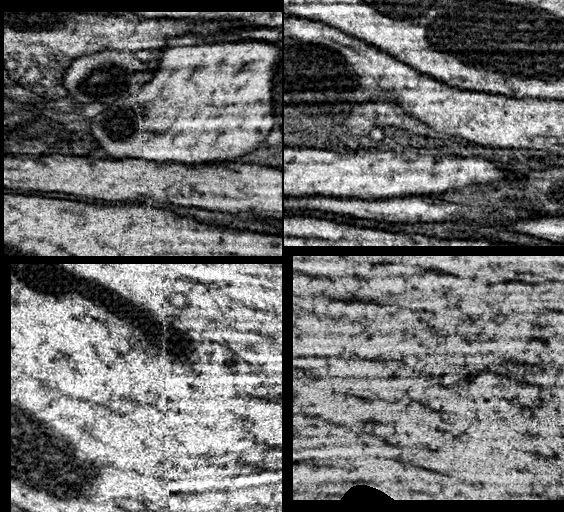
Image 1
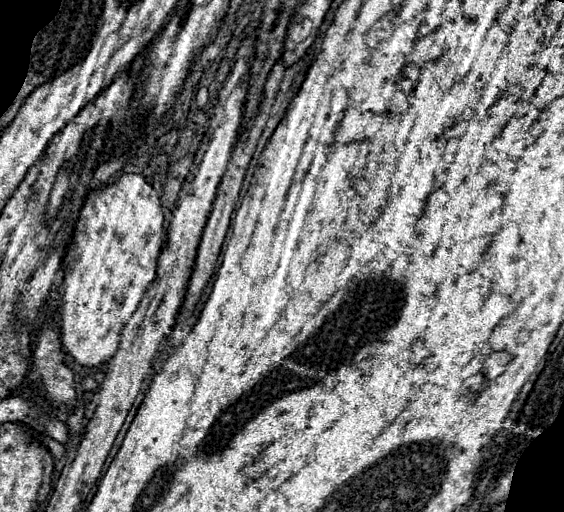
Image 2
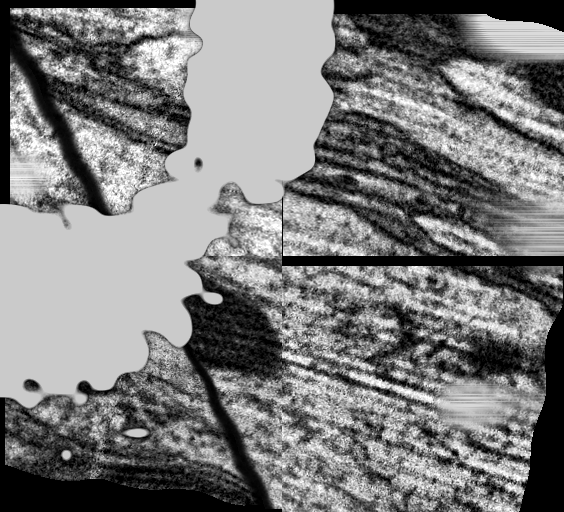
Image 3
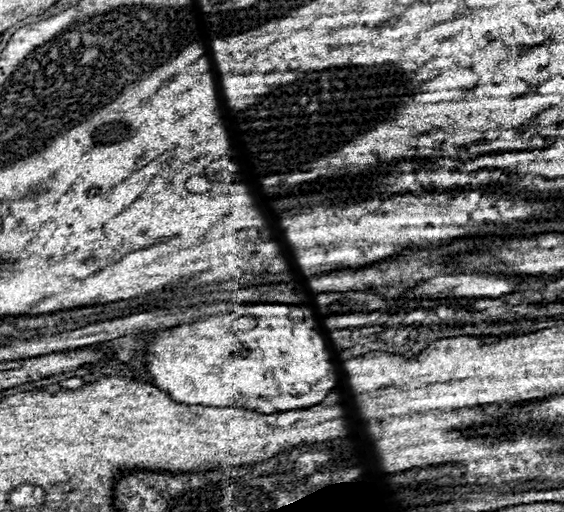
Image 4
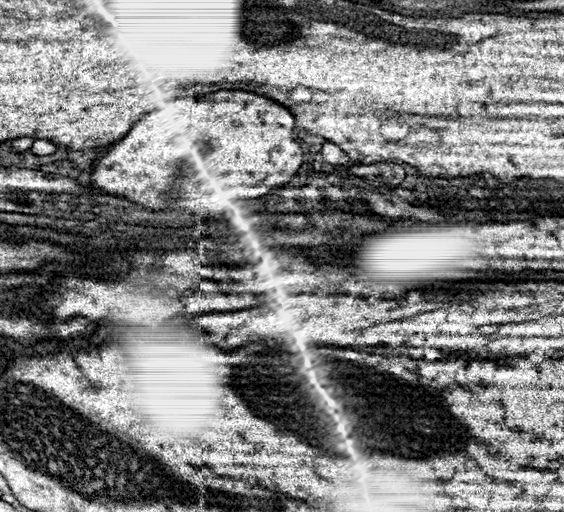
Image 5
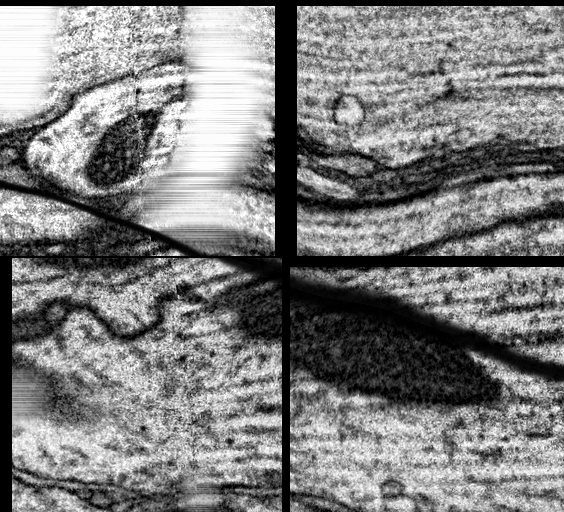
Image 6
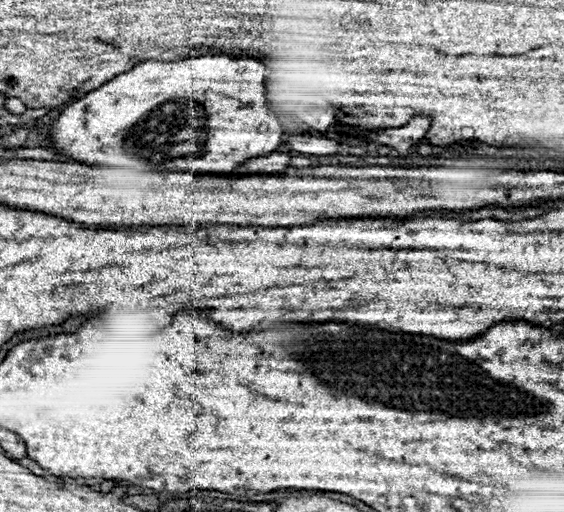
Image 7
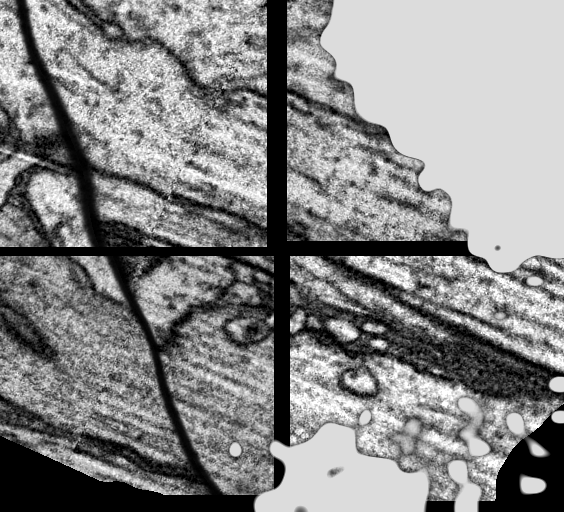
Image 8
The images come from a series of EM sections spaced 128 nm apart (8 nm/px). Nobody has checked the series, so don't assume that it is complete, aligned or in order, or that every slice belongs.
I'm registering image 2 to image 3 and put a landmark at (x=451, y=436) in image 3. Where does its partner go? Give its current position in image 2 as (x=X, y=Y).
(x=500, y=55)

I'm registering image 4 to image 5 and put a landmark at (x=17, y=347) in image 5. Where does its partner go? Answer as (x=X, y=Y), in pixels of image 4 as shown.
(x=30, y=179)

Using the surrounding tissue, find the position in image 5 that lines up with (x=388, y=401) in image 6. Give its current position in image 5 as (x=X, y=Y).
(x=401, y=463)

